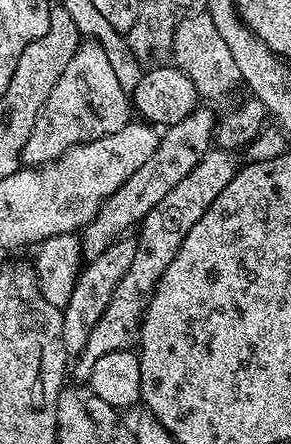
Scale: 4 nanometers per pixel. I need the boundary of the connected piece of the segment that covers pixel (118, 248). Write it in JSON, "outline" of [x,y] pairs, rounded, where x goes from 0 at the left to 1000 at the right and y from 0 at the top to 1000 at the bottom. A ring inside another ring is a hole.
{"outline":[[[412,536],[275,610],[251,644],[251,662],[216,694],[216,759],[234,804],[268,804],[271,793],[292,788],[292,770],[306,770],[306,752],[320,752],[320,734],[333,734],[333,721],[347,716],[347,707],[361,707],[361,689],[375,689],[375,671],[388,671],[388,653],[402,653],[402,635],[430,626],[430,608],[443,608],[443,597],[457,592],[460,570],[464,541]]]}

